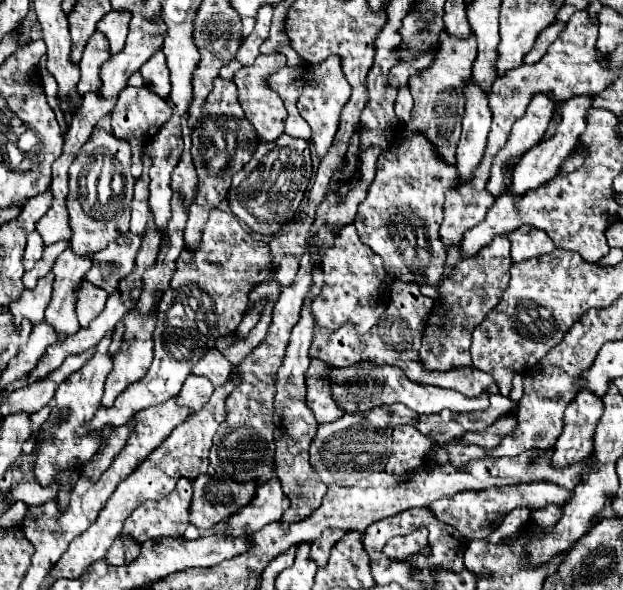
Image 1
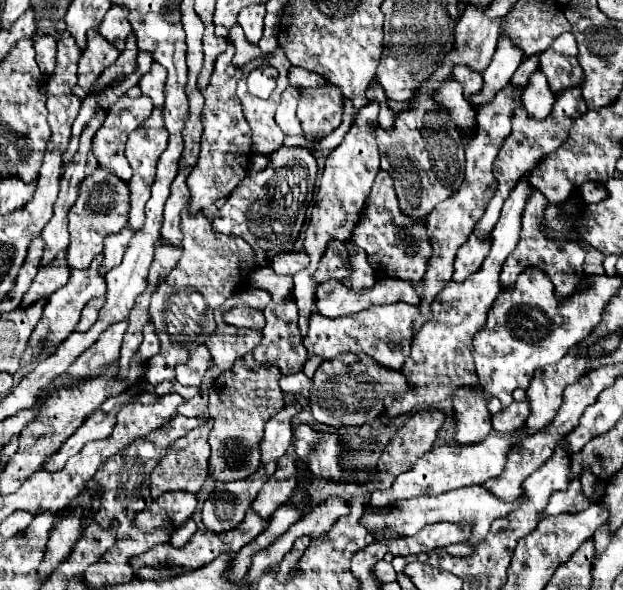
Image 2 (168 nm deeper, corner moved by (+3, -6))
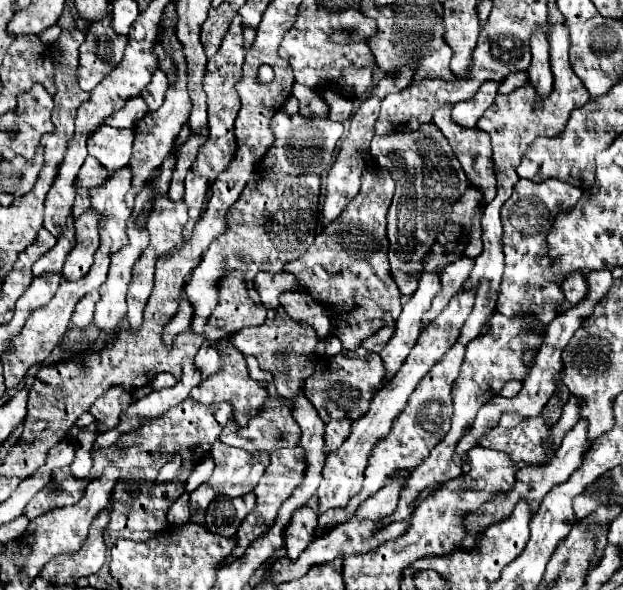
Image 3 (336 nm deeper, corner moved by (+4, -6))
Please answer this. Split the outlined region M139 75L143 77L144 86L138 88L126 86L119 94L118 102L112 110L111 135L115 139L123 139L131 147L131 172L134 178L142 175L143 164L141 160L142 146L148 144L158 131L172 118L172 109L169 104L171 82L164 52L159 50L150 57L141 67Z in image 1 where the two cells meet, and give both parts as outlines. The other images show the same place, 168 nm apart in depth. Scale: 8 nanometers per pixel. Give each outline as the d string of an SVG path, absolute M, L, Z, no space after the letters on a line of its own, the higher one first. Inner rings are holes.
M159 50L141 67L139 75L143 77L144 86L155 95L167 100L171 93L171 82L164 52Z
M126 86L119 94L118 102L111 112L111 135L115 139L123 139L131 147L131 172L134 178L142 175L143 164L141 160L142 146L148 144L158 131L172 118L172 109L169 100L155 95L148 87L140 88Z

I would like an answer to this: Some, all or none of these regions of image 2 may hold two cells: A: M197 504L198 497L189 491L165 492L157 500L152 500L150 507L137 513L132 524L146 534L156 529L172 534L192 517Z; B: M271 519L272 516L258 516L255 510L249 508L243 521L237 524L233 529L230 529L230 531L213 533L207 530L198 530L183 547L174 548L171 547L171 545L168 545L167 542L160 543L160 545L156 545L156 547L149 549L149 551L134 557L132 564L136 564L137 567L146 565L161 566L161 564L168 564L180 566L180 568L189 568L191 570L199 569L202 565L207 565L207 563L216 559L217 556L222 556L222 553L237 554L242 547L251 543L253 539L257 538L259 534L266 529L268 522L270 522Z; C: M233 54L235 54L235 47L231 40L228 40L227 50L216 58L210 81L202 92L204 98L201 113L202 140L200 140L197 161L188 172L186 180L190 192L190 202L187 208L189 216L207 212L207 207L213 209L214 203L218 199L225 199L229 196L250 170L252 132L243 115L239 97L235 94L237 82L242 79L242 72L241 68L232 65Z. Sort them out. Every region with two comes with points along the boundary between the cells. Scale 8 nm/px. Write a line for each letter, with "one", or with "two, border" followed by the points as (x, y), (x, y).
A: one
B: one
C: one

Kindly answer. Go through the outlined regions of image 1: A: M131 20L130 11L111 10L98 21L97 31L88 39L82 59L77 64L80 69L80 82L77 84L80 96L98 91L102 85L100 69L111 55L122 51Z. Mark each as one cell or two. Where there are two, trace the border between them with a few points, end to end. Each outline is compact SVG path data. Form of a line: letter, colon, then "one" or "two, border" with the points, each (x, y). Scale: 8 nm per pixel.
A: two, border (97, 31), (99, 30), (108, 39), (111, 54)

